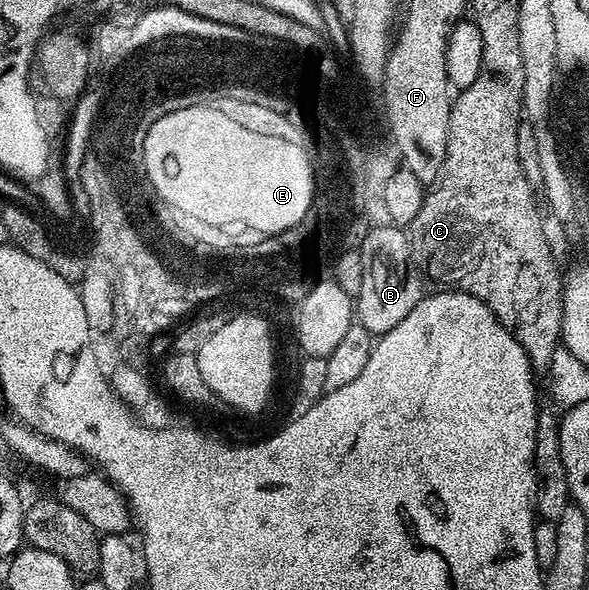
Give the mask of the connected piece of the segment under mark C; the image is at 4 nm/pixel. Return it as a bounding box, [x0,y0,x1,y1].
[410,47,562,371]

